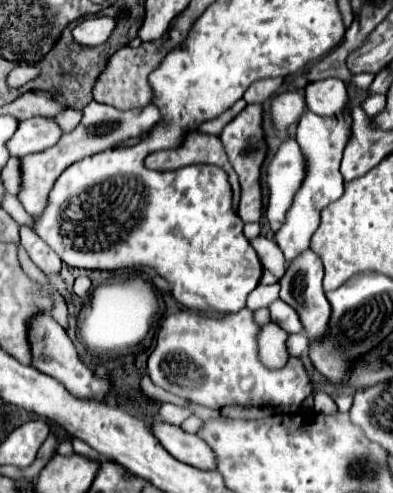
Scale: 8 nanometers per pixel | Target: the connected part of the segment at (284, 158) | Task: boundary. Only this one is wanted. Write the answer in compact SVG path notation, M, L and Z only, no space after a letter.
M294 138L280 144L276 154L266 166L266 186L268 186L268 208L266 218L272 232L284 224L284 216L292 204L296 190L300 188L304 176L304 156Z

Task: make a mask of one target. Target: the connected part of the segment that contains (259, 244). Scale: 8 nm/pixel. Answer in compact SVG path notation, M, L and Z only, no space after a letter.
M256 236L256 238L250 240L250 244L254 246L254 250L256 250L256 254L258 254L262 266L264 266L266 270L270 270L274 276L280 278L280 276L284 274L286 260L284 260L284 256L282 256L282 250L276 246L276 242L274 242L274 240L268 240L268 238L264 238L264 236Z

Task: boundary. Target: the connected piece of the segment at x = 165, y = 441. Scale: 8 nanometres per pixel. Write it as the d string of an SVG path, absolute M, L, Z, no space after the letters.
M152 420L150 426L152 434L158 438L158 442L180 462L196 466L196 468L206 468L214 470L216 460L212 448L196 434L184 432L180 426L162 422L162 420Z

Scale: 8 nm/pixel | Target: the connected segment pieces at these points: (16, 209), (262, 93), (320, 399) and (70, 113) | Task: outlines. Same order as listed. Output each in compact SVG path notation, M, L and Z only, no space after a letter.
M6 194L6 200L4 200L4 204L2 204L2 208L20 224L20 226L28 226L28 228L32 228L34 224L36 224L36 220L20 206L20 200L18 198L14 198L12 194Z
M276 78L258 80L258 82L254 82L254 84L246 90L244 100L246 100L248 104L252 104L252 102L264 102L266 98L270 98L270 96L278 90L278 86L280 86L280 82L278 82Z
M314 392L314 411L323 414L335 414L338 409L332 398L324 392Z
M68 108L56 116L56 122L62 126L64 132L72 132L80 124L80 120L82 120L82 110L72 110L72 108Z

